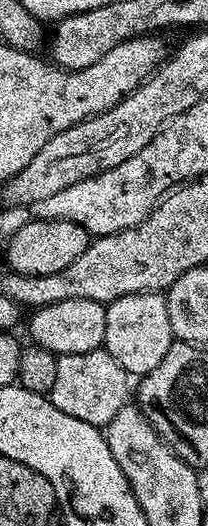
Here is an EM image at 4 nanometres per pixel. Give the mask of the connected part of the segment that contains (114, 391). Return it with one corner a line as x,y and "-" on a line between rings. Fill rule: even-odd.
104,348
86,351
82,355
59,355
56,362
58,372
54,375
50,400
58,411
66,411
66,415
74,415
74,419
82,419
82,423
106,427
110,419
114,419
114,415
129,404
130,375

